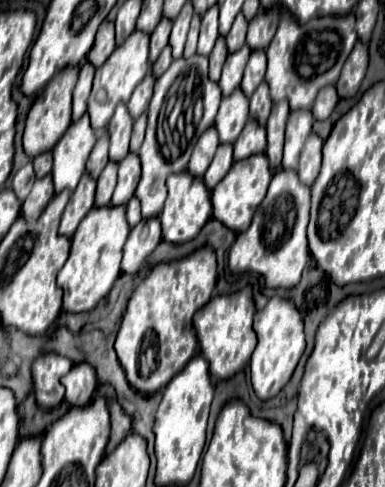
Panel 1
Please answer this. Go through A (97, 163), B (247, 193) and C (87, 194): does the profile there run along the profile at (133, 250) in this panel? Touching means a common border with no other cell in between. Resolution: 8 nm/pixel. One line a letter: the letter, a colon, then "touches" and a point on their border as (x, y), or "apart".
A: apart
B: apart
C: apart

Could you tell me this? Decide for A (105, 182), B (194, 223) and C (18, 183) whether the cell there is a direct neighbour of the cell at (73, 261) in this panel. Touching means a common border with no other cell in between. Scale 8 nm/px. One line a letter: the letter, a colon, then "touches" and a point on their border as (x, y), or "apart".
A: touches (102, 206)
B: apart
C: apart

